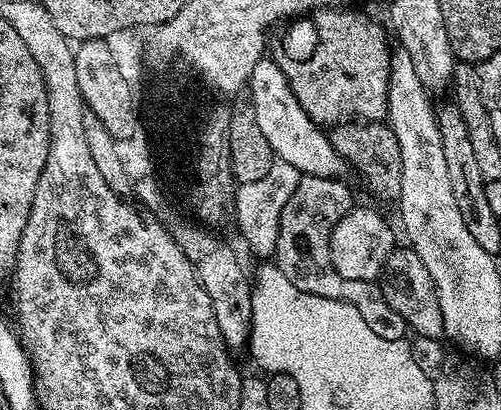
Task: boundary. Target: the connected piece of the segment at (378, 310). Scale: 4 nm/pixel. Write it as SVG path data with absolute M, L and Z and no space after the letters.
M302 176L280 215L273 262L281 269L281 273L285 273L285 277L289 277L289 281L293 281L293 285L297 285L297 289L353 305L370 327L385 337L385 341L406 340L409 335L407 323L401 313L397 313L397 309L385 301L385 293L378 282L349 281L341 277L337 269L333 269L329 254L331 234L337 221L341 221L341 217L349 213L353 206L351 191L343 181L339 177Z

